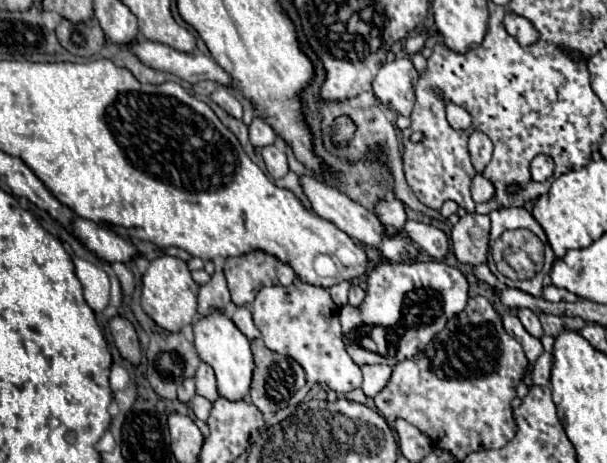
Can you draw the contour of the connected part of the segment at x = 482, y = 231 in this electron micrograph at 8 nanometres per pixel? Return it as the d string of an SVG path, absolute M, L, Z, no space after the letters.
M465 214L451 228L451 244L461 264L485 264L489 252L489 216Z

